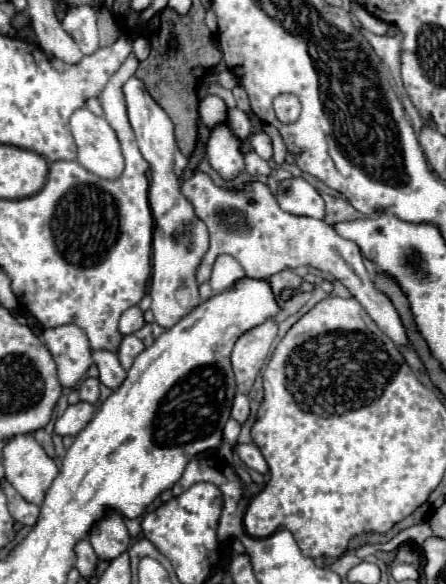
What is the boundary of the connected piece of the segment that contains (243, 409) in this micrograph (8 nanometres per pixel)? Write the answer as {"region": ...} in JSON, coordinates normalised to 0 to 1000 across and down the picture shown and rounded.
{"region":[[[531,671],[527,675],[527,685],[522,685],[522,699],[518,699],[518,712],[531,719],[531,723],[549,723],[554,712],[558,712],[558,685],[549,675]]]}

